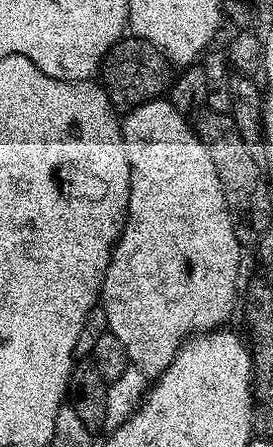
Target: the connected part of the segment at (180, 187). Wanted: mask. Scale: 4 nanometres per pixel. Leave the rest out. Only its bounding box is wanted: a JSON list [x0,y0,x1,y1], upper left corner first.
[99,98,243,378]

